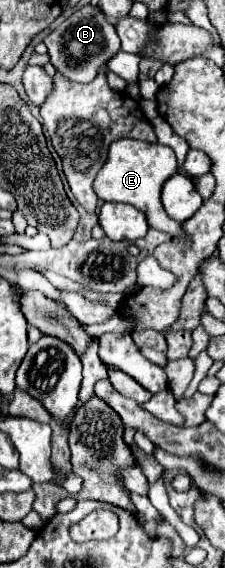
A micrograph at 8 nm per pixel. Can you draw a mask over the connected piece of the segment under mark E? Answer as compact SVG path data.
M128 137L118 139L116 143L112 143L112 147L108 151L108 159L96 175L94 191L104 201L120 201L120 203L124 201L124 203L138 207L140 211L144 211L148 225L152 229L164 231L172 239L184 241L186 231L182 229L182 223L170 219L160 203L160 189L162 189L164 181L176 173L176 169L178 169L178 161L176 161L176 155L170 147L160 145L160 143L146 143L146 141L138 141L138 139L128 139Z

